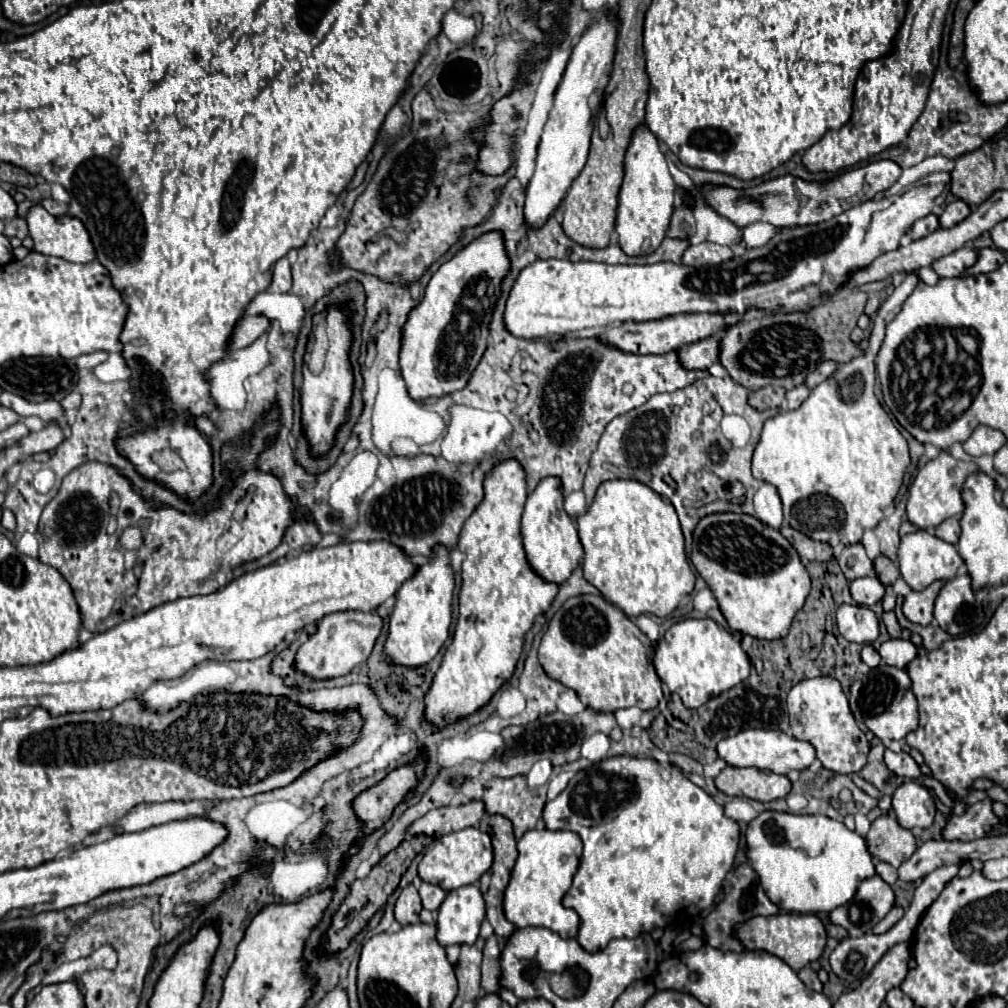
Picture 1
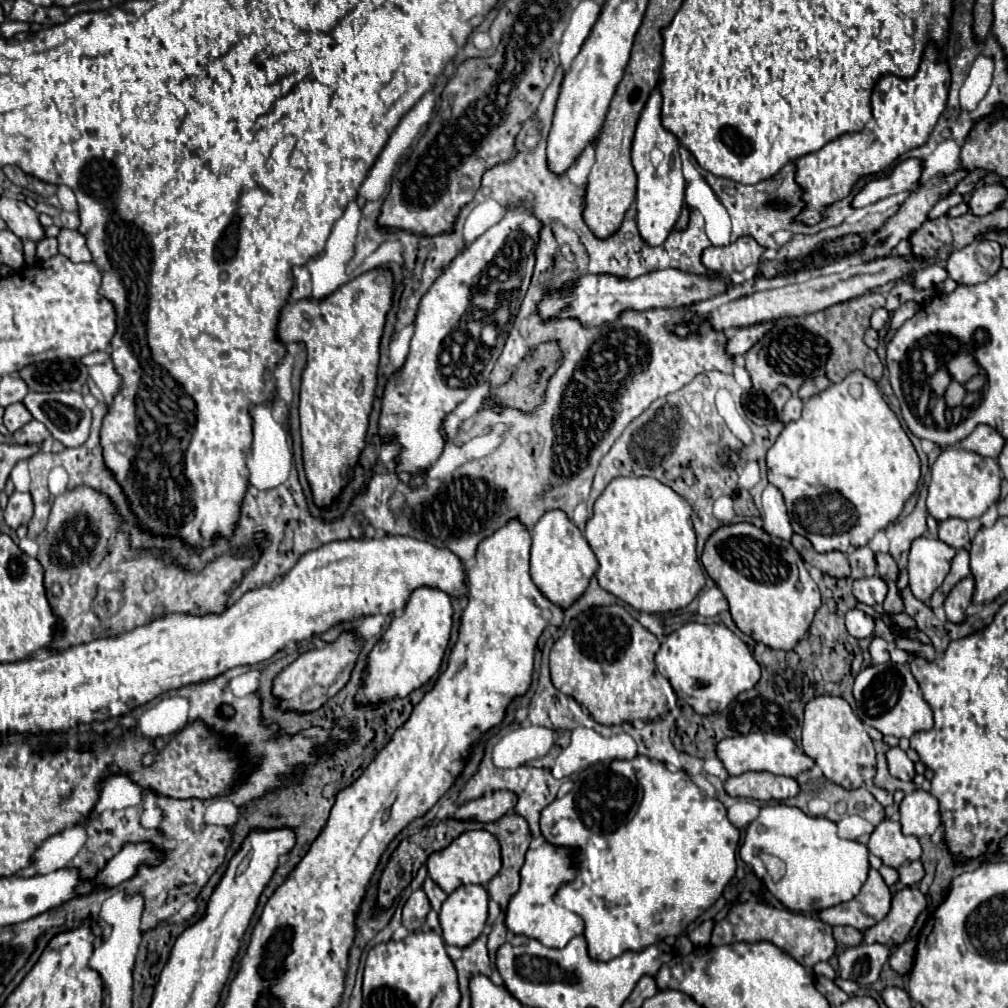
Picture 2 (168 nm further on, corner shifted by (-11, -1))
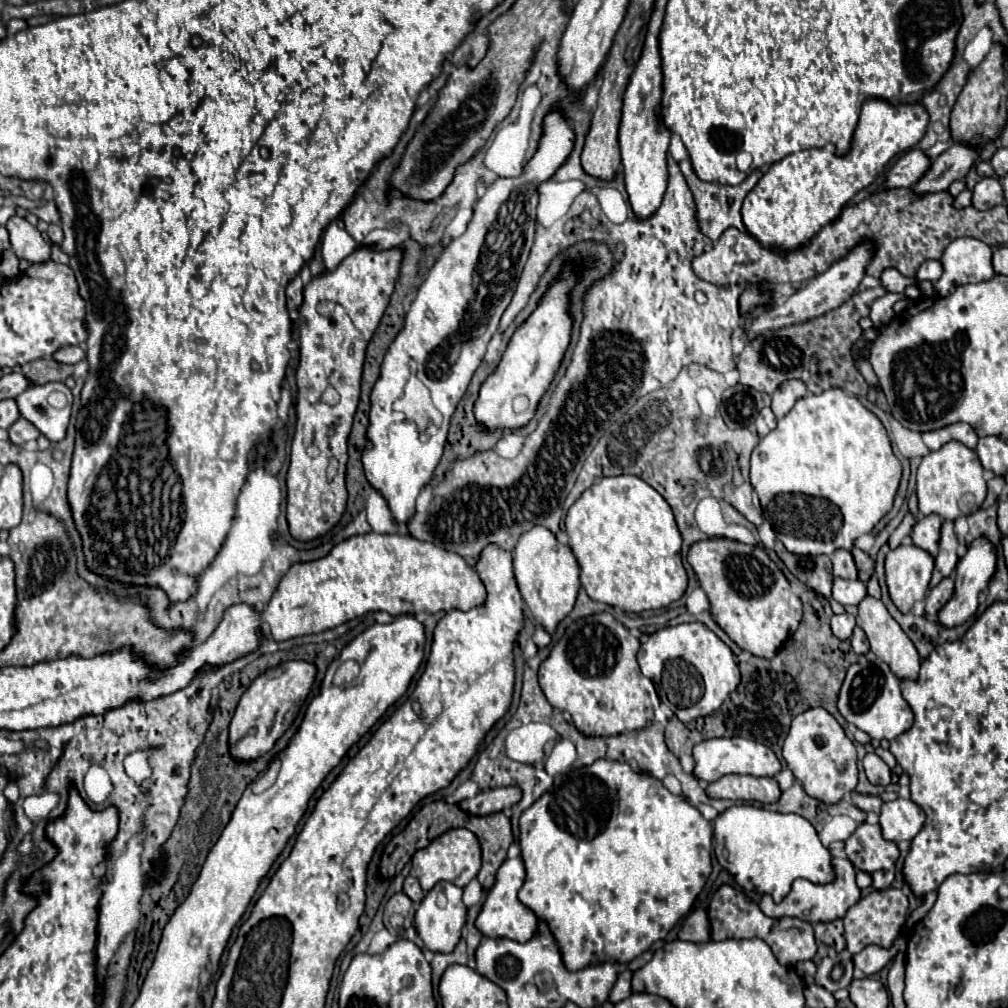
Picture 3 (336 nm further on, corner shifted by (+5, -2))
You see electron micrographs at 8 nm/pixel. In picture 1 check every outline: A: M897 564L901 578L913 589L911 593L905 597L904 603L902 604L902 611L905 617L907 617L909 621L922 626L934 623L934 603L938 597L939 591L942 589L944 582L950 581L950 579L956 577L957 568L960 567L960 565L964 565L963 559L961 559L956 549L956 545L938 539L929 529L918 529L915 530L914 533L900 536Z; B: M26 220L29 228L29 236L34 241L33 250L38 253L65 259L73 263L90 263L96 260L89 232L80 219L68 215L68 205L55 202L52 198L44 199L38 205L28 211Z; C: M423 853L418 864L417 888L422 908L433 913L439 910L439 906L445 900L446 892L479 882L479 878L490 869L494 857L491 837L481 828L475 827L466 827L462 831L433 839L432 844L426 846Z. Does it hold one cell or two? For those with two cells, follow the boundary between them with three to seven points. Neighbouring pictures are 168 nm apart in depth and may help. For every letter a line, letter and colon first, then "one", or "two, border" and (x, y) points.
A: two, border (944, 581), (938, 579), (921, 590), (912, 591)
B: two, border (39, 204), (54, 216), (67, 214)
C: two, border (419, 881), (436, 884), (445, 892)

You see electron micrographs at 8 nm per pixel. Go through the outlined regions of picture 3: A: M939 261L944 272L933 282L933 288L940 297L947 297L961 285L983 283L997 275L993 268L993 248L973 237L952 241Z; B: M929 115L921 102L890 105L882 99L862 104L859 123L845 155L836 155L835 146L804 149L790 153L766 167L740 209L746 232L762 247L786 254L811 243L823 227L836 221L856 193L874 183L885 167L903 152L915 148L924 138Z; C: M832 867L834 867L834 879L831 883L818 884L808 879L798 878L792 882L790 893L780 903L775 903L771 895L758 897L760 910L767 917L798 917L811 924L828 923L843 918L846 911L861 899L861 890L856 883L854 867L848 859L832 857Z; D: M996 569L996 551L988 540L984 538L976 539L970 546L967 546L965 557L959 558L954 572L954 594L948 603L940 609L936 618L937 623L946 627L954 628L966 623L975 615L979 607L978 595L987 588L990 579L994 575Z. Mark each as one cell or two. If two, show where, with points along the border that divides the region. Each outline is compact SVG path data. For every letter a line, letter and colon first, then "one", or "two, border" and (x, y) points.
A: one
B: one
C: one
D: one

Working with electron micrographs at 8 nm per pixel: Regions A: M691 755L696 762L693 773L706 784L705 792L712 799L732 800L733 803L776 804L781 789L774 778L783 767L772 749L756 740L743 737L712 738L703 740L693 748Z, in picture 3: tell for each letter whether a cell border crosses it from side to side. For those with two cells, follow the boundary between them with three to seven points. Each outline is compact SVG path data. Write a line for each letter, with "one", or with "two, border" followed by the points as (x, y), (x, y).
A: two, border (773, 777), (728, 773), (706, 784)

